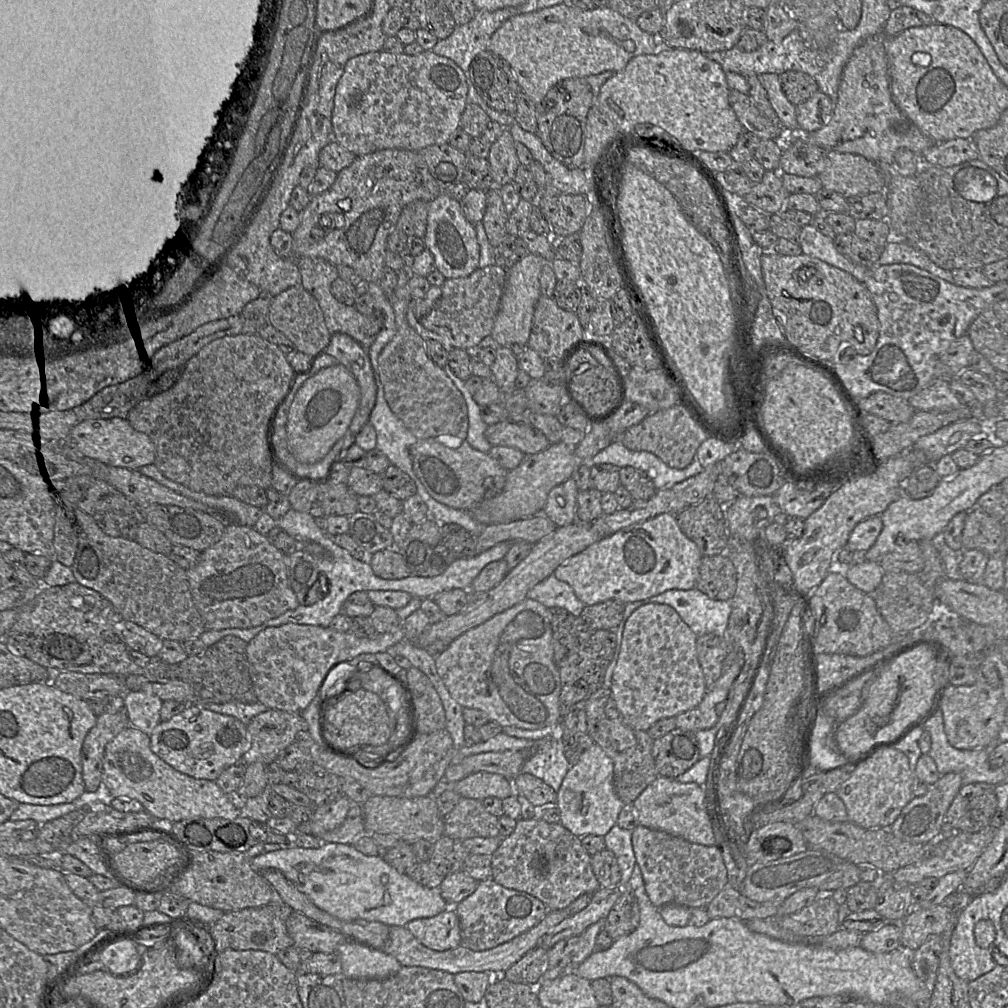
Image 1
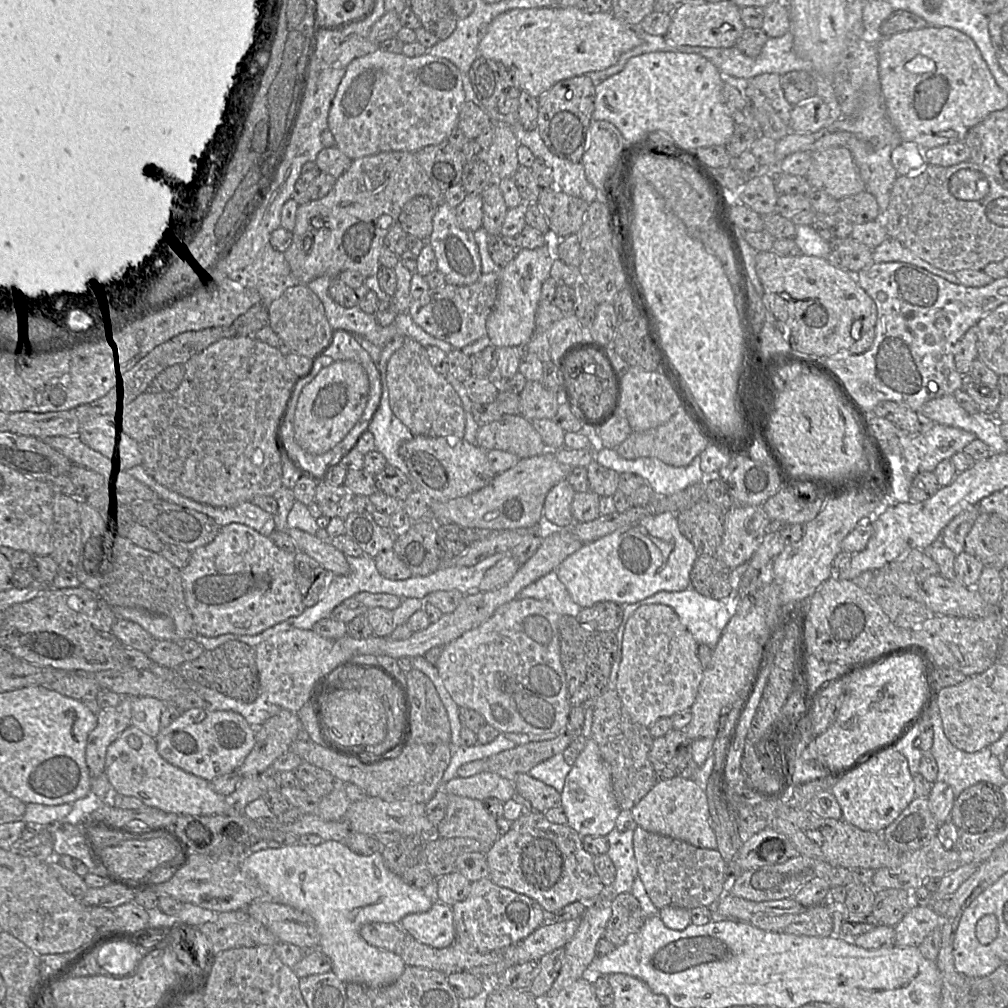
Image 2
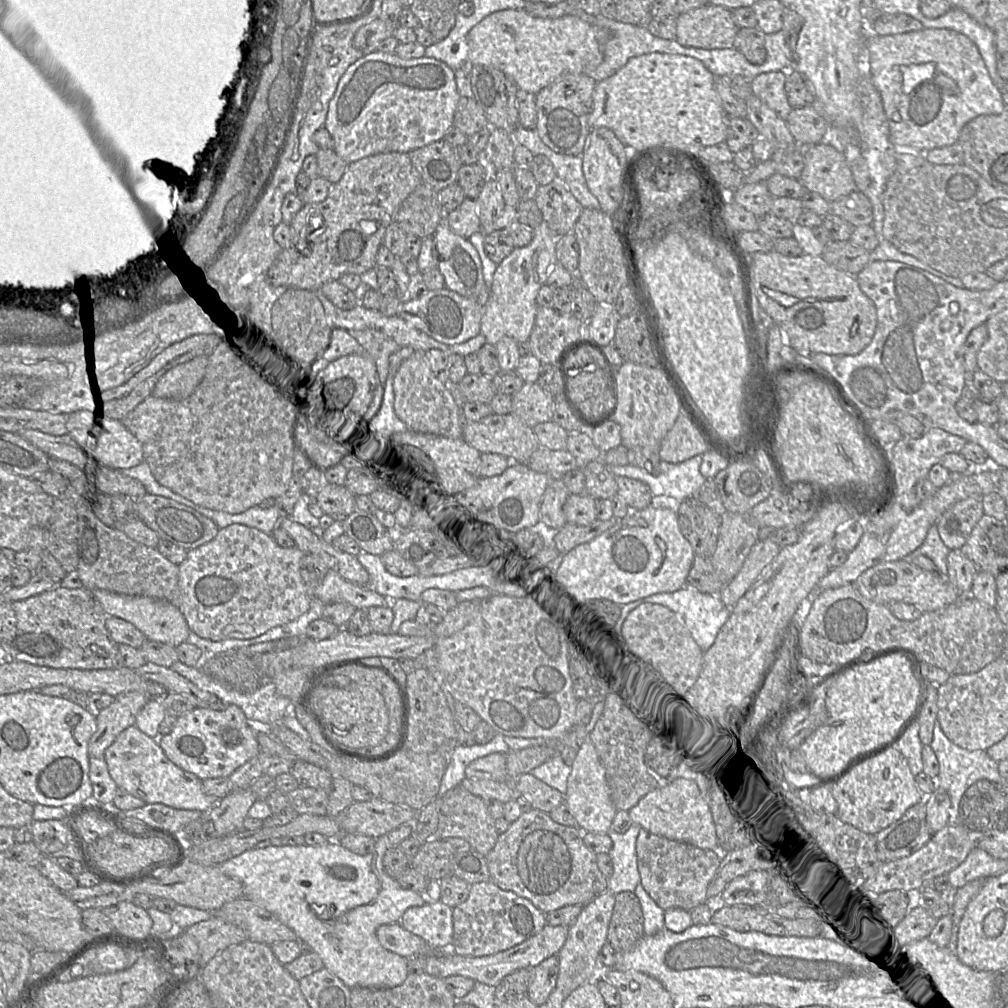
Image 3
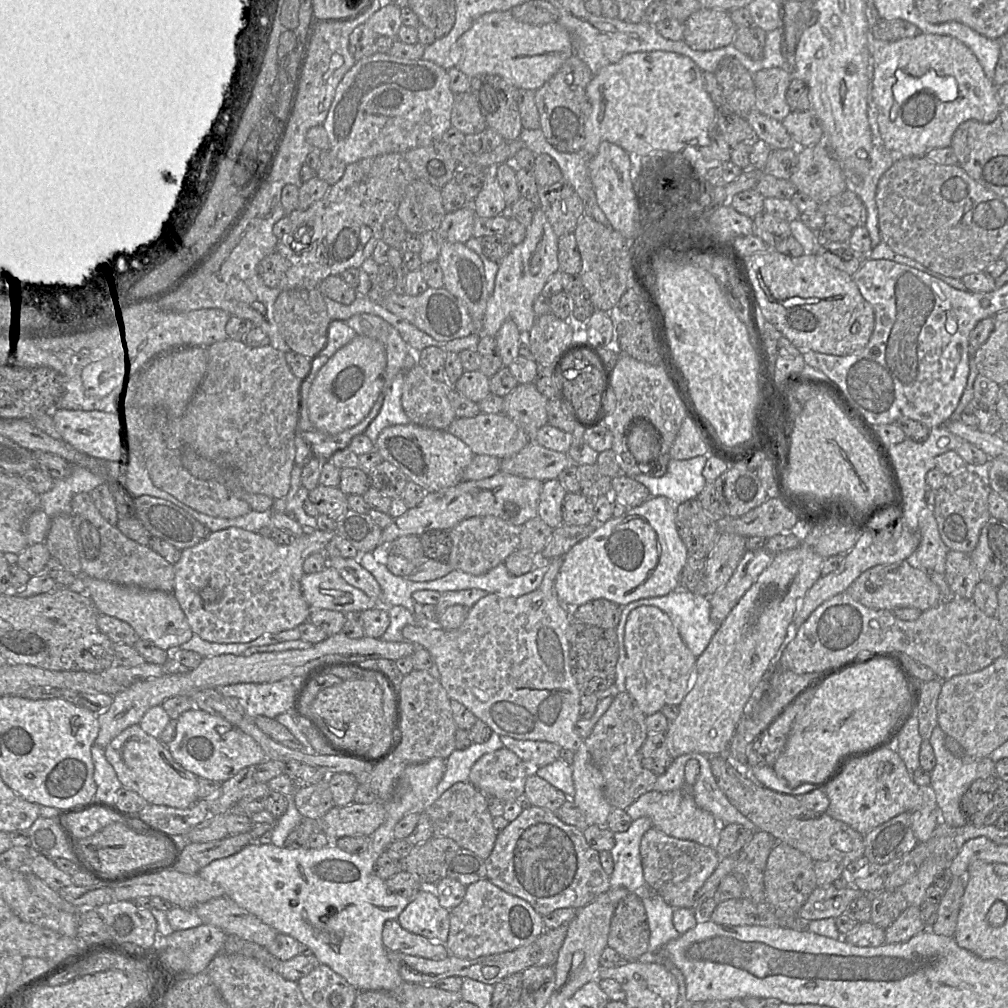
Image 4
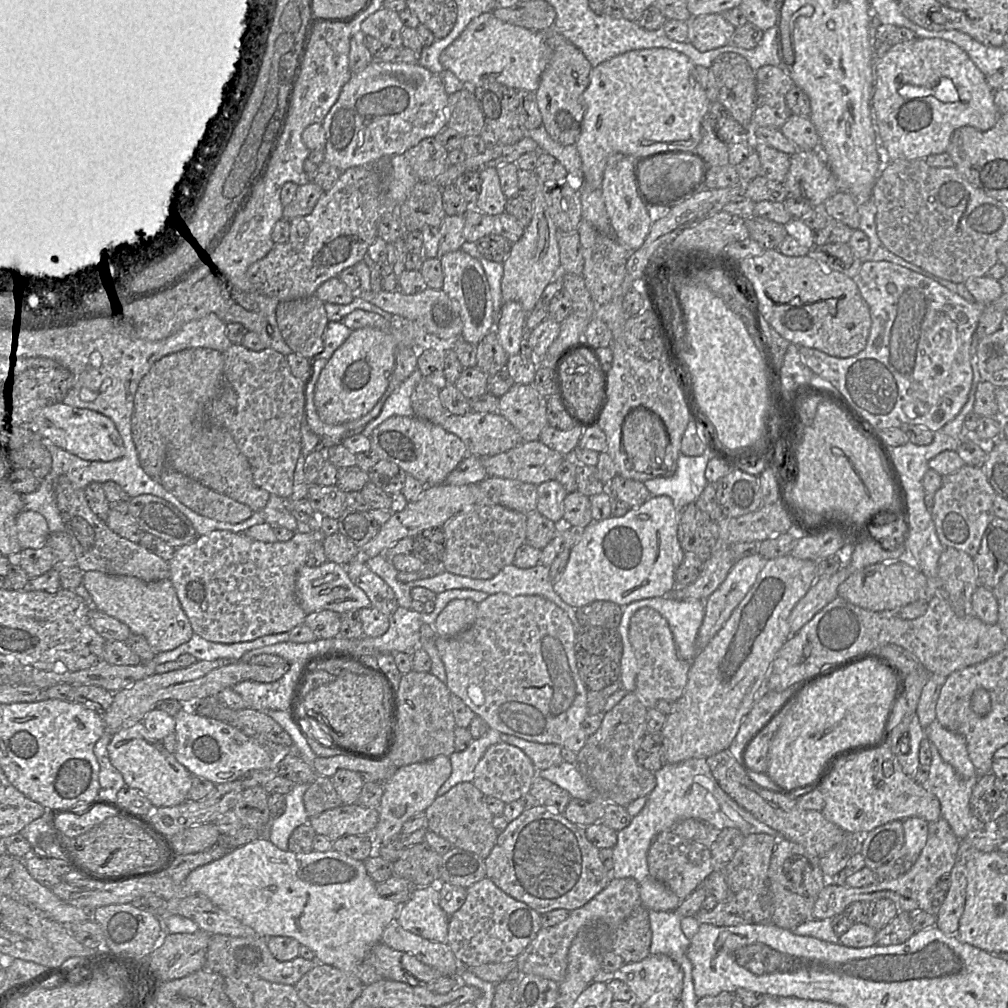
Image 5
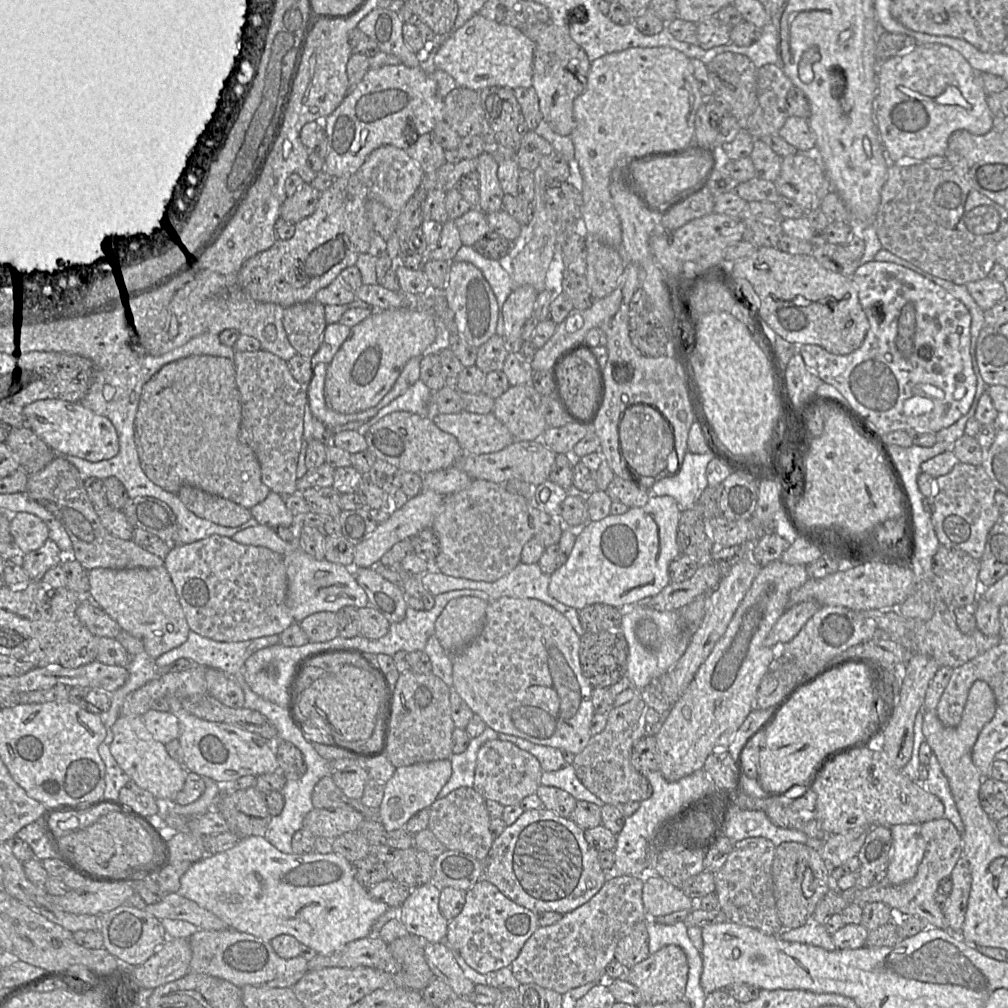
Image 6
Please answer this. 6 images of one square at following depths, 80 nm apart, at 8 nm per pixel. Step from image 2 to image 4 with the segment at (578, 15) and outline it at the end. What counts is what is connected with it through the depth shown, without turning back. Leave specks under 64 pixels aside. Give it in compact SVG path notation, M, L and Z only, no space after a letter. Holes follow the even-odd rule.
M510 10L489 12L479 17L459 39L461 59L457 68L473 78L496 75L518 89L536 91L574 54L570 33L558 22L532 25L516 20Z

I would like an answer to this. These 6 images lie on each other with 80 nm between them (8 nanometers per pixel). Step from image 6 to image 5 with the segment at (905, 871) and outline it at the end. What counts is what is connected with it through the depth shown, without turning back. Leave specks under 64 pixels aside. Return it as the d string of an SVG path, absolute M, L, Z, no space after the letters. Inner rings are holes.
M919 817L903 820L905 844L903 848L902 864L905 871L917 861L927 843L929 823Z

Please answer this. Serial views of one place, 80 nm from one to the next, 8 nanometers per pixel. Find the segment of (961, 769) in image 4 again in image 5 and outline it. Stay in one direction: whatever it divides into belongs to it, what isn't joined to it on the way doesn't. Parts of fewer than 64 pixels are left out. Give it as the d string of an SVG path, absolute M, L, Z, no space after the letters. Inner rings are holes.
M931 741L930 750L932 755L932 762L929 767L929 775L926 783L926 788L939 800L941 807L941 818L948 822L955 836L959 840L963 840L970 832L976 829L992 827L981 824L972 814L970 809L971 793L973 787L979 779L979 776L977 775L969 779L960 778L953 767L942 759L938 749Z

